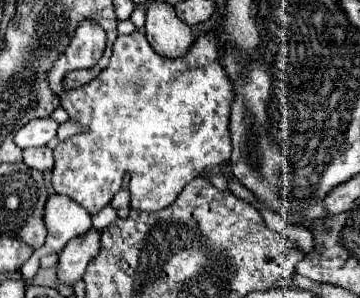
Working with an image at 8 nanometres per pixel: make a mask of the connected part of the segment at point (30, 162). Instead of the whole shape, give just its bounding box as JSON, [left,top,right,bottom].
[23,146,53,170]

